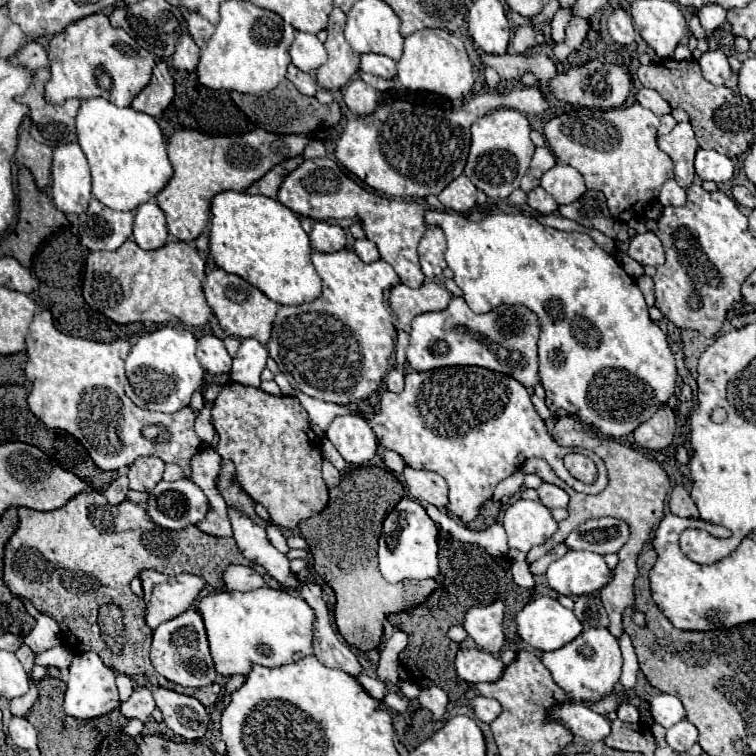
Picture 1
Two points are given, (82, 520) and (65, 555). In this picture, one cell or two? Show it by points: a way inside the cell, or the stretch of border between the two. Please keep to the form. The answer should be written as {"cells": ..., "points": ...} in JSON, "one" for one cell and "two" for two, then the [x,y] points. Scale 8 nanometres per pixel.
{"cells":"one","points":[[74,538]]}

